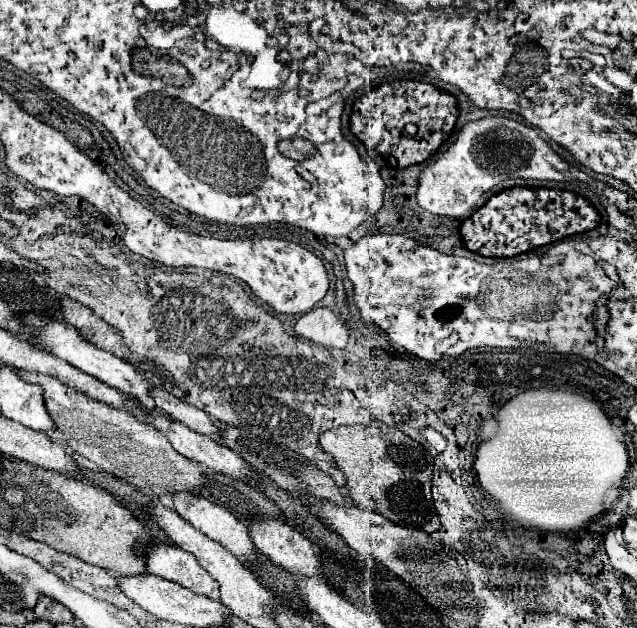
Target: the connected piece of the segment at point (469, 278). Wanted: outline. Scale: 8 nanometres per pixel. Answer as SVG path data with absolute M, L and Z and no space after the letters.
M372 234L358 240L352 248L344 252L346 278L354 286L354 302L358 308L372 308L372 324L380 326L392 340L392 344L402 346L406 352L420 360L440 360L442 356L458 356L466 350L476 348L534 348L540 352L560 352L576 354L580 358L592 360L596 354L594 338L596 332L588 322L588 314L600 296L614 290L614 282L604 274L604 270L594 262L594 258L584 256L574 250L574 242L564 240L552 246L552 256L556 262L542 264L538 256L516 256L498 258L488 264L488 296L486 302L478 302L482 292L482 272L486 266L462 256L448 256L438 250L420 246L416 240L400 234Z

